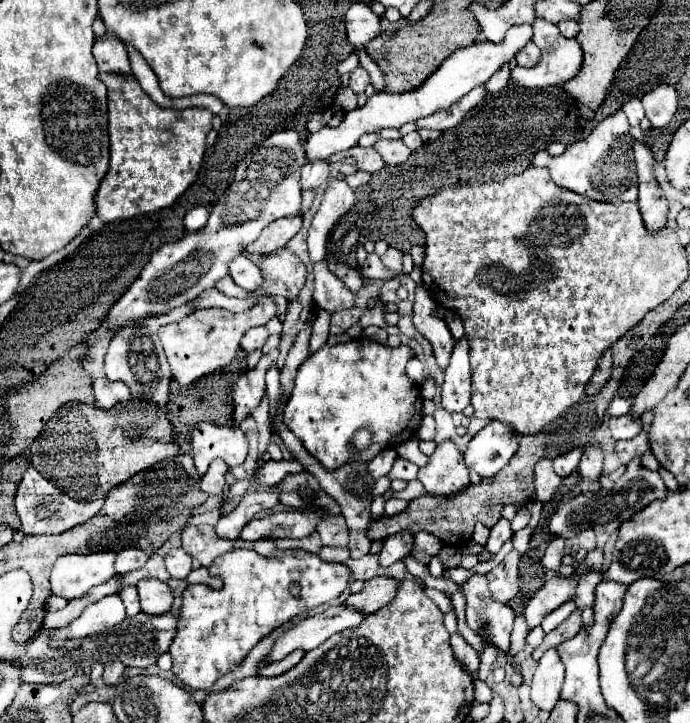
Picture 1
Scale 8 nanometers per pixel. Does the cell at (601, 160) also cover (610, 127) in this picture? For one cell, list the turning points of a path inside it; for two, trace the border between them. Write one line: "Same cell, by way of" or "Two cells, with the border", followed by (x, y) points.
Same cell, by way of (604, 143)

